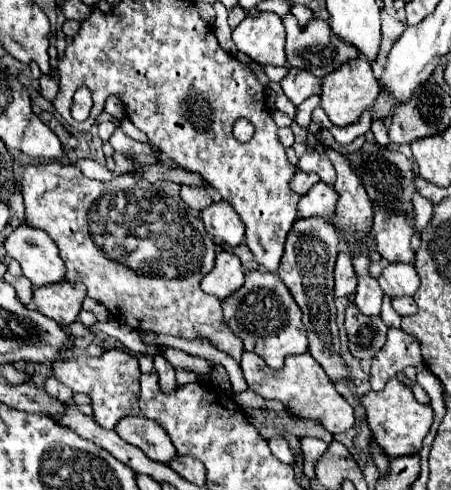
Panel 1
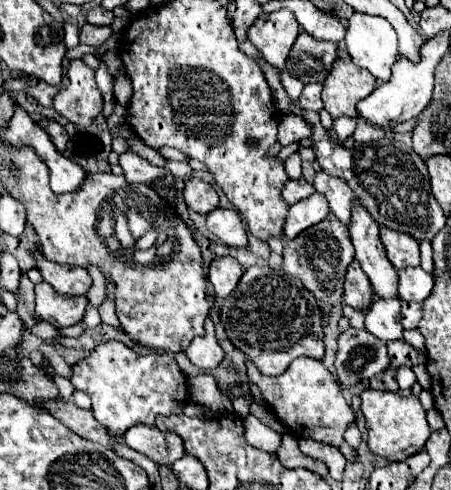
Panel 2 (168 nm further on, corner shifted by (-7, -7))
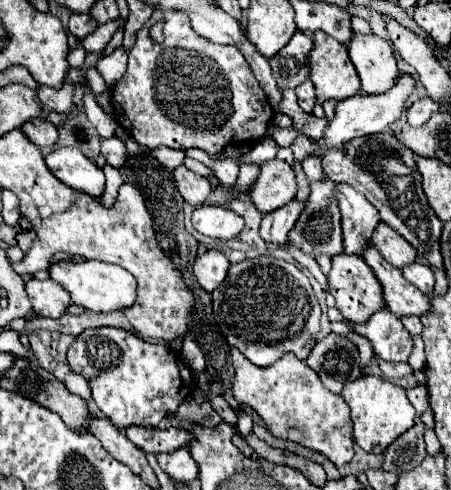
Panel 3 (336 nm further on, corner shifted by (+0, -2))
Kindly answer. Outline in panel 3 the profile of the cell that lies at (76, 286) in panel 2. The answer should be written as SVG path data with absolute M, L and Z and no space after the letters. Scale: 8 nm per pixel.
M58 261L50 267L50 279L58 281L72 297L74 305L80 305L94 313L112 313L130 307L136 301L136 279L132 273L124 271L118 265L102 261Z

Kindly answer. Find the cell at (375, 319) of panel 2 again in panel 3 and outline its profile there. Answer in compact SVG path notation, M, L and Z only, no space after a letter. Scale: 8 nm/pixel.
M382 309L364 324L352 323L352 329L372 341L376 355L384 361L408 361L414 341L392 311Z

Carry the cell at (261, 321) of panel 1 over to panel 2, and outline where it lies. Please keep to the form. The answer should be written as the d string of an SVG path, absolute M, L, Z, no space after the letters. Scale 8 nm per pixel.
M253 266L245 270L237 288L221 302L221 322L225 326L227 338L267 376L279 376L289 364L299 356L323 358L323 328L321 328L321 310L309 290L297 278L285 276L283 270L273 270L269 266Z

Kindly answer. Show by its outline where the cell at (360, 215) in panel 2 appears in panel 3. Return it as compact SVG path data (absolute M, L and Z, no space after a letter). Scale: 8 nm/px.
M366 249L362 257L374 269L376 277L380 279L382 289L384 289L384 299L388 303L388 309L394 315L398 315L398 317L426 315L426 311L432 307L430 297L424 295L422 291L418 291L416 287L412 287L412 283L408 283L404 279L400 269L386 263L386 259L376 249Z

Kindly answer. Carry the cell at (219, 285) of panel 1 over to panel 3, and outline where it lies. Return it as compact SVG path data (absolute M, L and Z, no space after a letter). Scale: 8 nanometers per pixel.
M210 249L206 253L202 253L200 257L196 257L194 261L194 277L200 283L202 289L206 289L208 293L212 293L226 277L228 273L228 259L224 257L224 253L220 253L218 249Z

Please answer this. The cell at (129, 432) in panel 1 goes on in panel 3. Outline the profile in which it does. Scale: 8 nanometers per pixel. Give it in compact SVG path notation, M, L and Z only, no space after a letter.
M128 427L126 429L128 439L140 447L144 453L172 453L180 447L188 447L192 441L192 433L180 427Z

